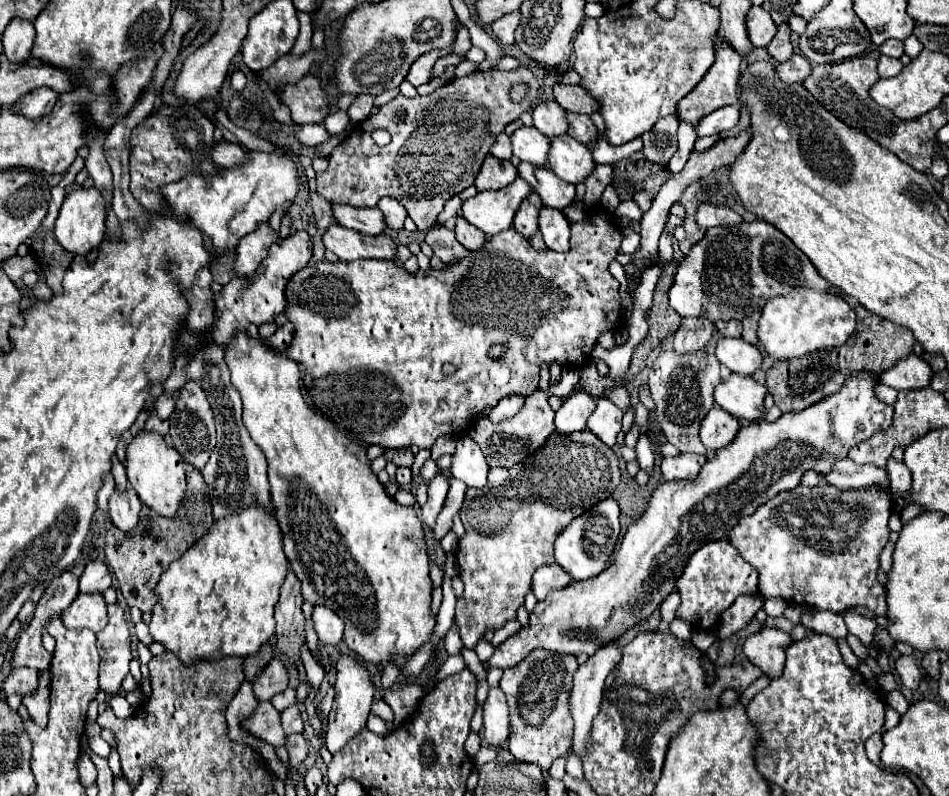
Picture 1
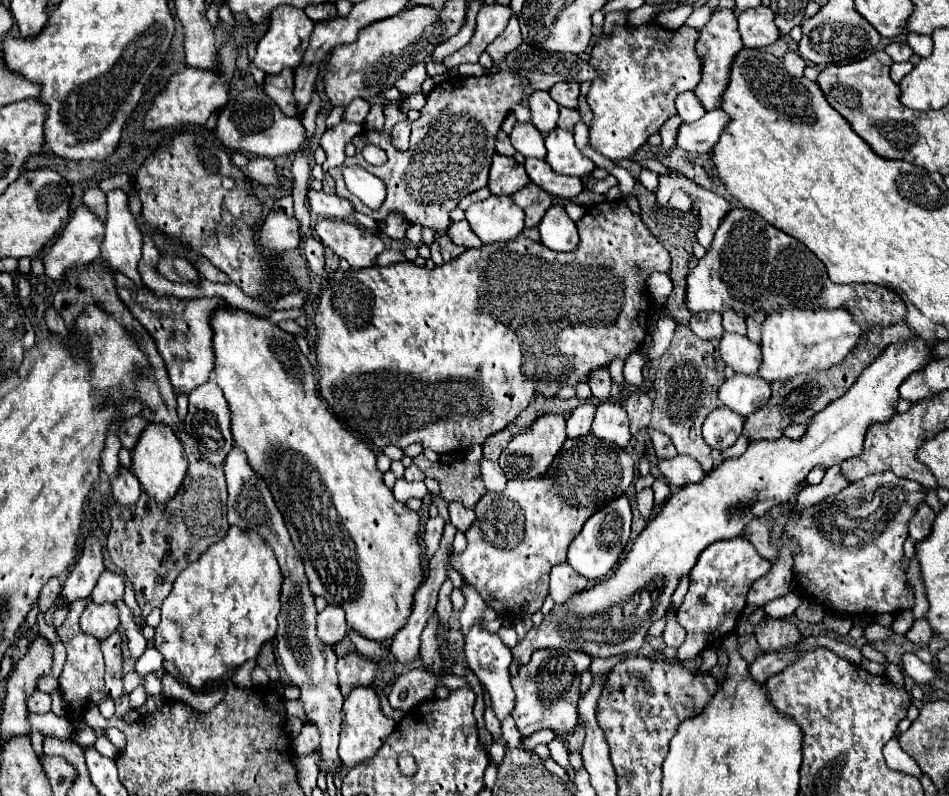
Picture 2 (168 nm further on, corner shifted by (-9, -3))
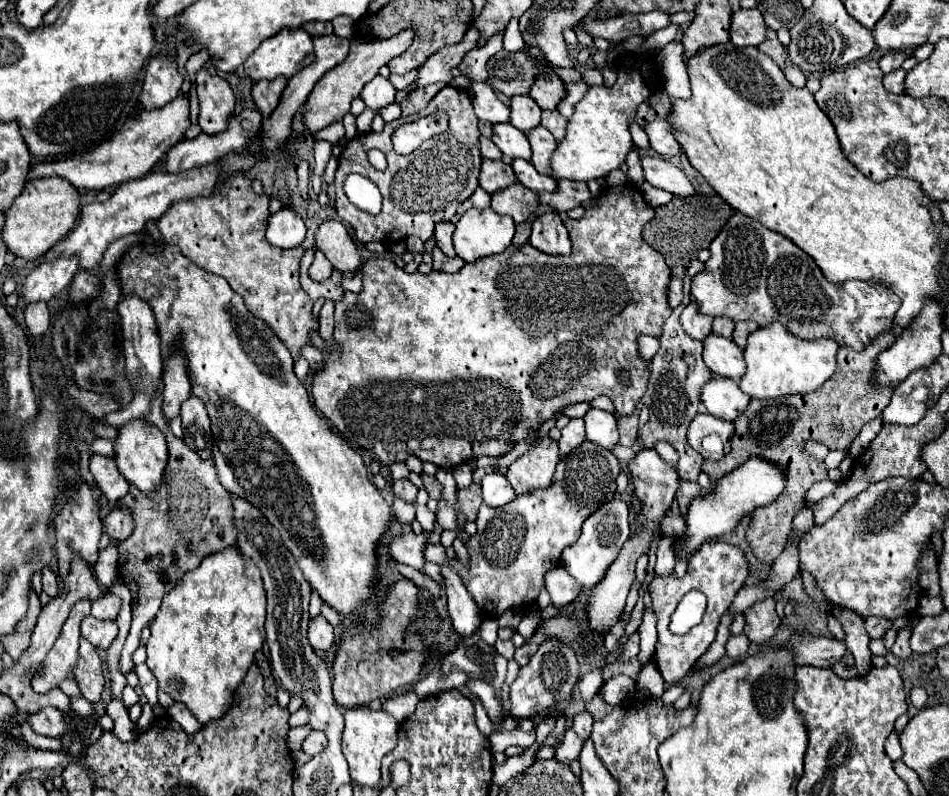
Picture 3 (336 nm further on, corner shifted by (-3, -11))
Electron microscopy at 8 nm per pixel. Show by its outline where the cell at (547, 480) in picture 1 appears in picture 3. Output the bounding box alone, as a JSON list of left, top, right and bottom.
[427,440,621,618]

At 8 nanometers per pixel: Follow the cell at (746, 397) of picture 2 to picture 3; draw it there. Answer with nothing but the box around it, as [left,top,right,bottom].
[701,378,751,422]

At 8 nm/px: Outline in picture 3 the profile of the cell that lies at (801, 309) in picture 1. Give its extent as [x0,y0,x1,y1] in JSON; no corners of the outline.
[739,322,839,398]

